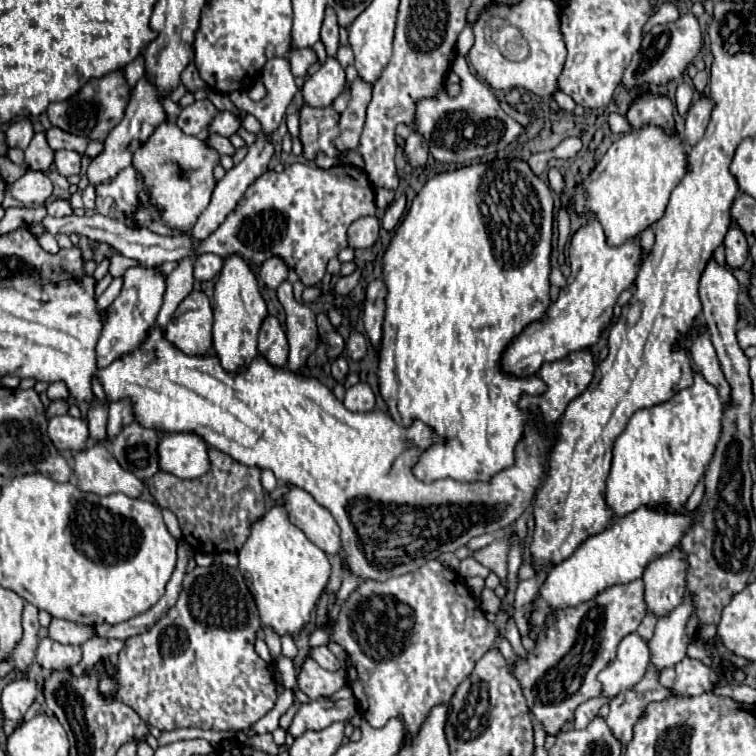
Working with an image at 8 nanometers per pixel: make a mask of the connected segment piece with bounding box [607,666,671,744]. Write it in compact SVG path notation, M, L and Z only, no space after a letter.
M649 666L639 684L635 684L627 692L619 692L619 696L609 702L611 712L607 716L607 724L613 730L615 738L621 744L629 744L633 736L633 726L643 714L643 708L651 702L665 700L669 694L669 688L663 688L659 684L659 670L655 666Z

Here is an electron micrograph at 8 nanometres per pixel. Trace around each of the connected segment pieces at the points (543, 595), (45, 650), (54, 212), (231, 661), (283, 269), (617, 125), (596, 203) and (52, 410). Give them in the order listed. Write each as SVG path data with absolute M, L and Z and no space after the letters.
M639 508L623 518L617 518L613 526L607 528L605 532L585 540L573 556L569 556L567 560L563 560L551 570L551 574L539 588L539 598L535 600L537 610L533 612L533 618L531 618L535 626L529 632L529 636L535 638L535 634L541 630L551 610L565 608L565 606L577 606L585 600L591 600L595 594L599 594L601 590L613 584L627 584L627 582L641 578L643 570L655 556L665 554L679 544L685 528L691 522L693 522L691 514L687 516L685 514L665 514L661 510Z
M43 638L37 646L37 662L47 670L65 670L81 662L81 646L63 646L51 638Z
M57 200L57 202L51 202L47 206L47 216L61 218L61 216L69 216L69 214L73 214L73 208L71 208L71 204L67 200Z
M223 564L193 568L185 574L177 604L157 620L151 630L127 638L119 652L119 700L159 730L193 726L203 730L243 732L251 728L275 706L277 700L277 686L269 670L271 666L261 660L253 648L257 630L259 614L239 568L227 568Z
M269 258L259 272L259 278L267 284L267 288L277 288L287 278L287 266L281 258Z
M611 114L609 116L609 126L611 126L613 134L621 134L621 132L629 130L629 122L623 116L619 116L619 114Z
M643 126L617 138L601 162L593 168L589 180L575 192L575 210L593 212L605 228L607 244L621 246L655 224L667 206L671 190L687 174L689 160L681 132L667 134L661 126Z
M53 400L47 408L47 418L53 418L53 416L61 416L61 414L67 414L69 410L69 404L67 400Z

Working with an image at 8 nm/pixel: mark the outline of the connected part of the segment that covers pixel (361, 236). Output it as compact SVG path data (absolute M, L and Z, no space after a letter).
M365 216L365 218L359 218L351 224L347 236L349 236L349 246L351 248L369 248L373 246L373 242L377 240L377 234L379 234L379 228L381 228L381 222L377 216Z

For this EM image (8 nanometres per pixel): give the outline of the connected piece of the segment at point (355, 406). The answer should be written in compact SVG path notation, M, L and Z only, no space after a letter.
M359 382L347 390L343 404L351 412L371 412L375 406L375 394L367 384Z

